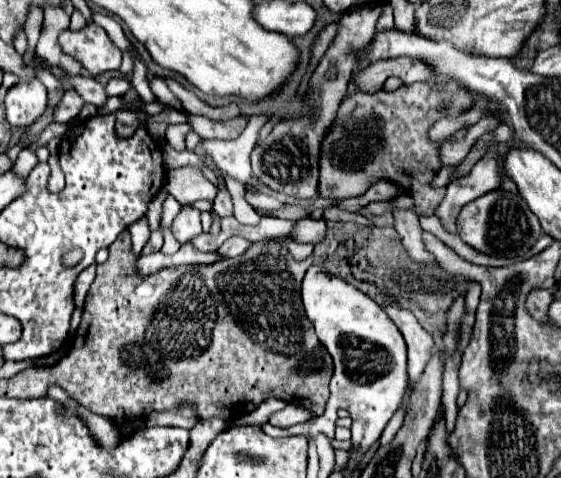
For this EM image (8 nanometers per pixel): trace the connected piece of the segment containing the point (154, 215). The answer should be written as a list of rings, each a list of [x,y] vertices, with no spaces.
[[[161,190],[153,200],[151,200],[151,206],[147,210],[147,220],[151,224],[151,228],[157,228],[159,226],[159,220],[161,220],[161,204],[165,200],[165,194],[167,190]]]

